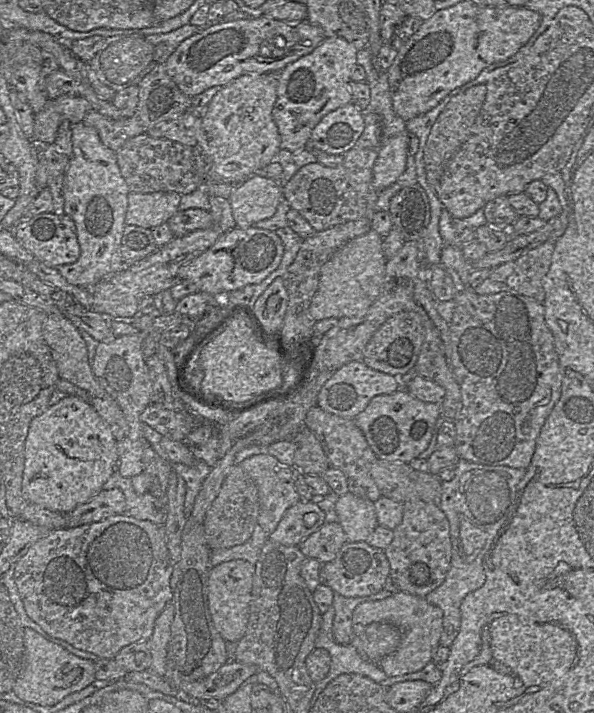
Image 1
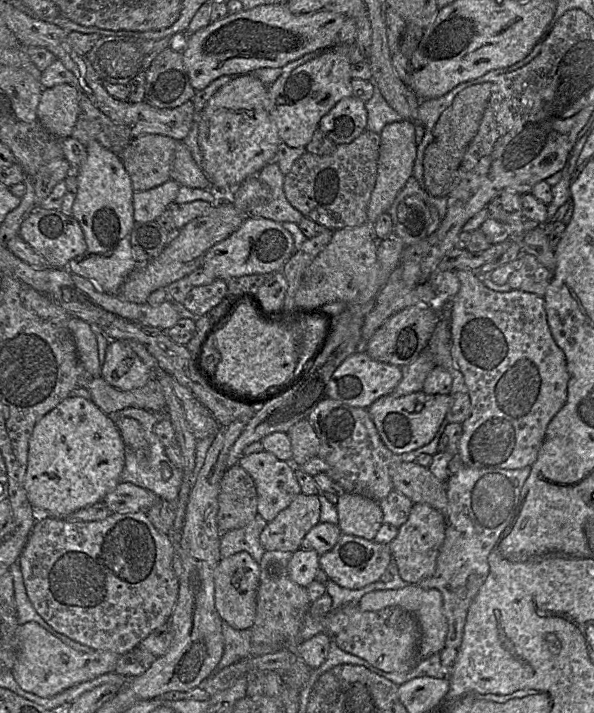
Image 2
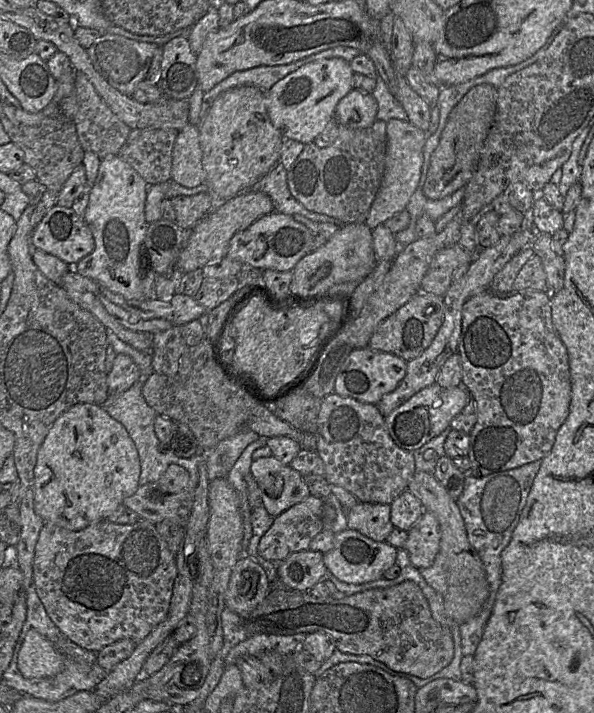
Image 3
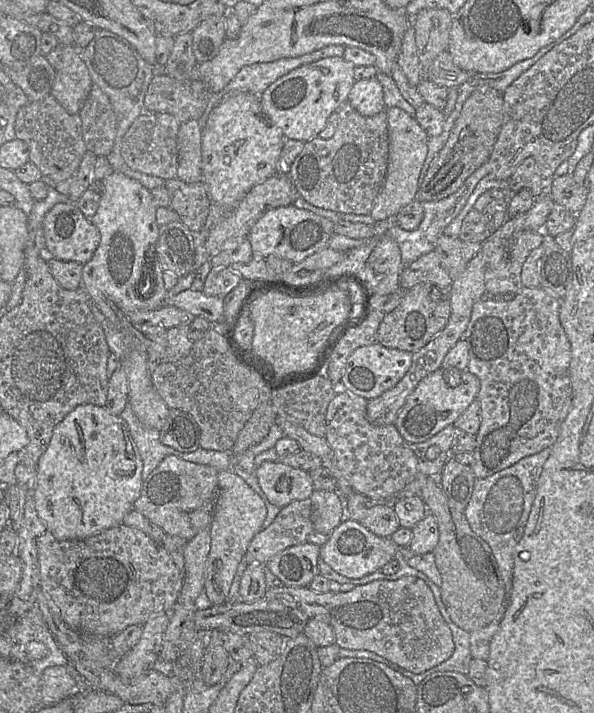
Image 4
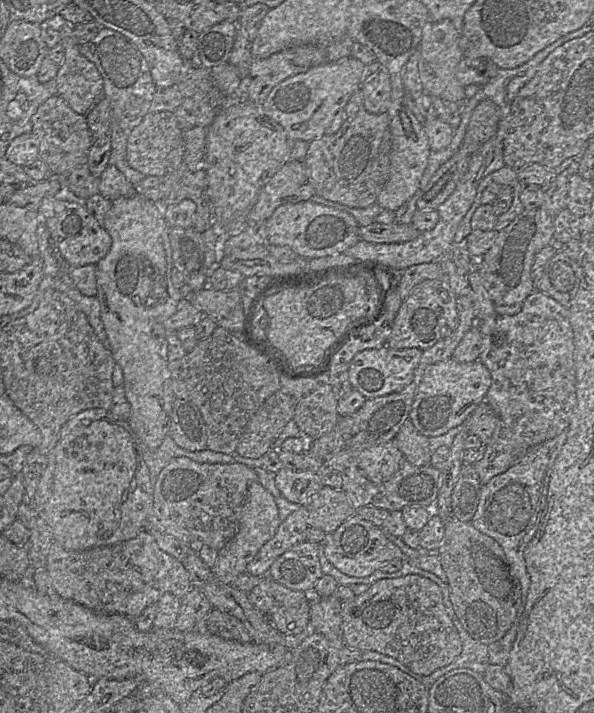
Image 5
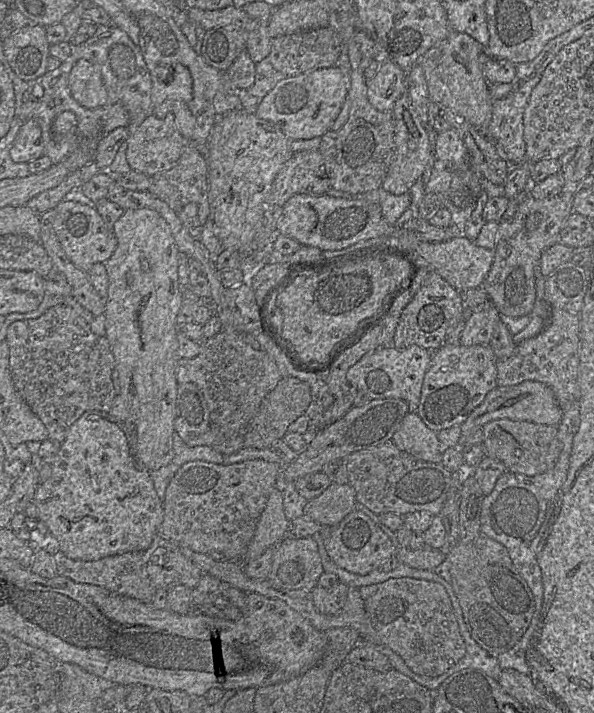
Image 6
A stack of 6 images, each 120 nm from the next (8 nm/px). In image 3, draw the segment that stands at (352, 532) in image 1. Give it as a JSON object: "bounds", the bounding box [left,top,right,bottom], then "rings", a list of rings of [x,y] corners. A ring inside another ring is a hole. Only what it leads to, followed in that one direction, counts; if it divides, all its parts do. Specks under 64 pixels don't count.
{"bounds":[347,502,395,542],"rings":[[[359,502],[347,510],[348,529],[356,530],[376,542],[386,541],[395,528],[390,512],[389,504]]]}

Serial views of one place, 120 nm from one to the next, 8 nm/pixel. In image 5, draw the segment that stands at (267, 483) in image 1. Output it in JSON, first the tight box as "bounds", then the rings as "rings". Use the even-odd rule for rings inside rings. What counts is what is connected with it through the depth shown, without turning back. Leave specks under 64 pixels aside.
{"bounds":[275,467,323,506],"rings":[[[286,467],[276,472],[275,484],[288,501],[305,506],[310,498],[323,487],[315,470],[295,471]]]}

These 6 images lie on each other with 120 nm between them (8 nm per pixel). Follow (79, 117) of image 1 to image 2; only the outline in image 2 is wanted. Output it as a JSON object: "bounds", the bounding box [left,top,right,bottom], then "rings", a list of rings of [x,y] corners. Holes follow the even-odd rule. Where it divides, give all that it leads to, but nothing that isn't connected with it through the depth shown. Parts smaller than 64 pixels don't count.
{"bounds":[37,83,80,138],"rings":[[[67,83],[45,88],[37,106],[37,120],[57,138],[71,136],[79,115],[80,94],[75,85]]]}

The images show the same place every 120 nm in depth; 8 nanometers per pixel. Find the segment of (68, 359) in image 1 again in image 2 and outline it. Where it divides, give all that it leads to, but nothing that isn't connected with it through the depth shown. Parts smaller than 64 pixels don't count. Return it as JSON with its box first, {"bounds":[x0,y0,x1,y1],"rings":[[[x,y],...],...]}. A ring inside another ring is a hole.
{"bounds":[68,316,101,377],"rings":[[[76,316],[70,317],[68,327],[75,341],[80,364],[91,377],[101,377],[101,364],[93,327]]]}

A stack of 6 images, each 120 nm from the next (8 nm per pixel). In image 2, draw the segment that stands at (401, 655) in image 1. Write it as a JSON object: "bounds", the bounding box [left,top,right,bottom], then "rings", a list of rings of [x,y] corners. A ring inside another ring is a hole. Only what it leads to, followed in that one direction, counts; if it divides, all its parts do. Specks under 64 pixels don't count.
{"bounds":[358,585,447,659],"rings":[[[407,585],[402,589],[376,591],[364,595],[358,602],[360,610],[365,612],[379,611],[390,606],[399,606],[412,613],[420,628],[418,654],[420,659],[440,653],[445,647],[447,635],[447,620],[443,613],[443,601],[437,589],[422,589],[418,585]]]}

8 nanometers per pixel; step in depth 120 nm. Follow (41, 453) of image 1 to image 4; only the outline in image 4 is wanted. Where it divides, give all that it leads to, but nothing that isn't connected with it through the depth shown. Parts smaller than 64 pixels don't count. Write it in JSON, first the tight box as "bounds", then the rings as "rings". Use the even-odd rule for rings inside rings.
{"bounds":[32,404,143,540],"rings":[[[91,404],[79,405],[68,413],[56,425],[46,451],[42,454],[37,464],[35,486],[32,491],[35,509],[38,517],[45,523],[47,530],[58,540],[84,539],[96,535],[106,529],[122,524],[124,516],[133,509],[134,502],[141,493],[143,480],[141,478],[143,463],[138,448],[133,441],[126,422],[119,416],[108,412],[104,406]]]}

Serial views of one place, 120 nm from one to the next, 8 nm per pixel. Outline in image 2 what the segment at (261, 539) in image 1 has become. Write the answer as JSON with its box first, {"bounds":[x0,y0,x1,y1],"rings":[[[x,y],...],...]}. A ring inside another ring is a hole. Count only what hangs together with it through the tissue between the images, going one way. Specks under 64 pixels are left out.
{"bounds":[220,514,268,563],"rings":[[[259,514],[243,528],[222,533],[220,536],[220,555],[227,558],[239,552],[247,552],[258,563],[265,553],[260,535],[268,522]]]}

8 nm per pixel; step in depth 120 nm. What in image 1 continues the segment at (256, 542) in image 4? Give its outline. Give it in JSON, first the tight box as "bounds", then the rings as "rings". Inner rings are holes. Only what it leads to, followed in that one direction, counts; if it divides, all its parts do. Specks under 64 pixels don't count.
{"bounds":[268,500,325,546],"rings":[[[300,500],[286,511],[268,539],[287,546],[299,546],[325,522],[325,513],[316,502]],[[306,513],[317,515],[317,521],[312,526],[307,526],[304,522]]]}

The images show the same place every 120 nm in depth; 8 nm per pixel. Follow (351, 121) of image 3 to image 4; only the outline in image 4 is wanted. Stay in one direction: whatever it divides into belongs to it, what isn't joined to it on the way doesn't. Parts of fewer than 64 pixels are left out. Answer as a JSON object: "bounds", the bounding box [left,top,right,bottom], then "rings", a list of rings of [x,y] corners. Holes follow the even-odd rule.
{"bounds":[347,78,386,116],"rings":[[[377,78],[355,82],[347,101],[363,116],[374,116],[386,110],[383,88]]]}

